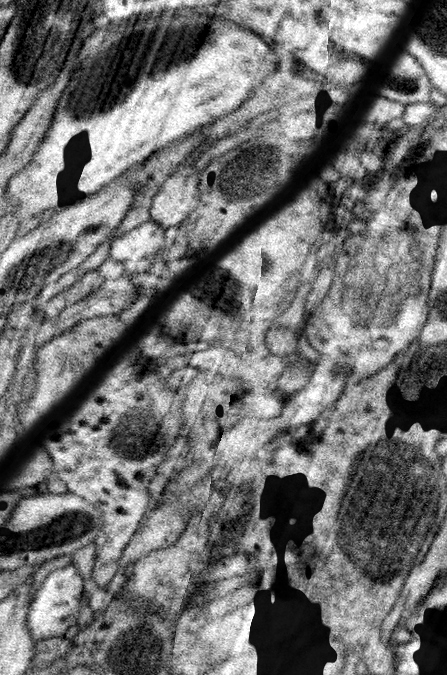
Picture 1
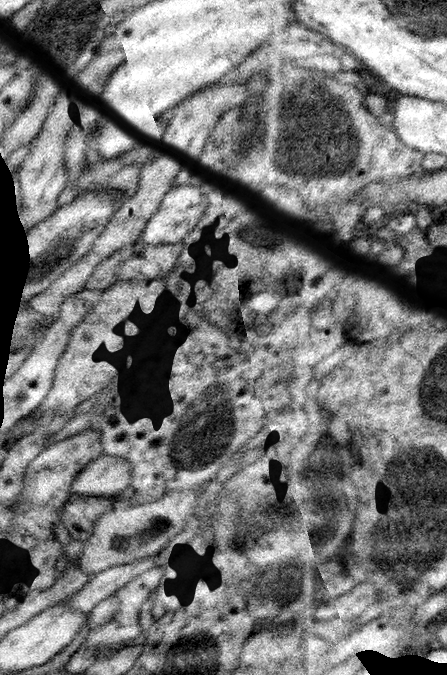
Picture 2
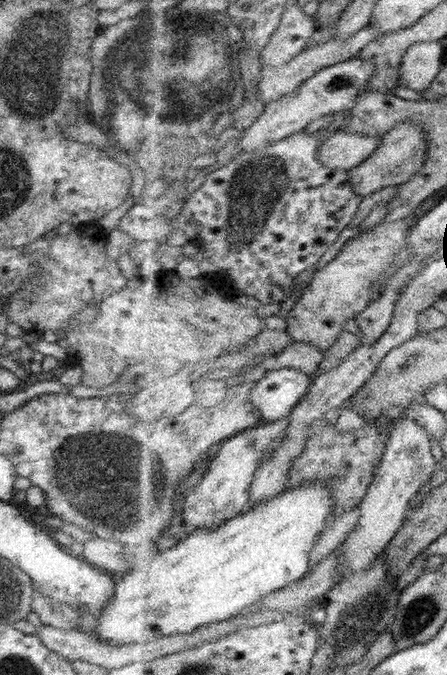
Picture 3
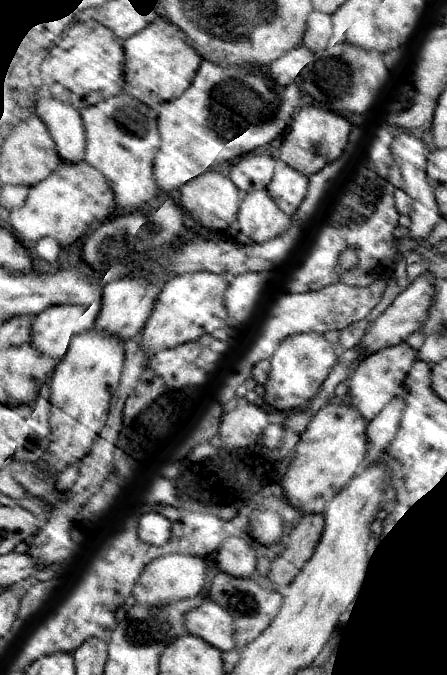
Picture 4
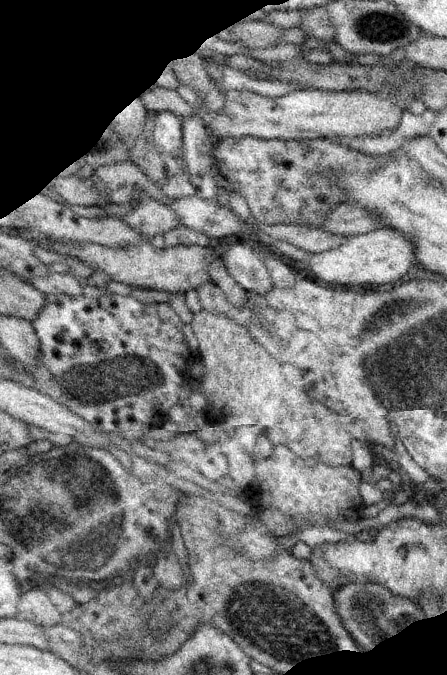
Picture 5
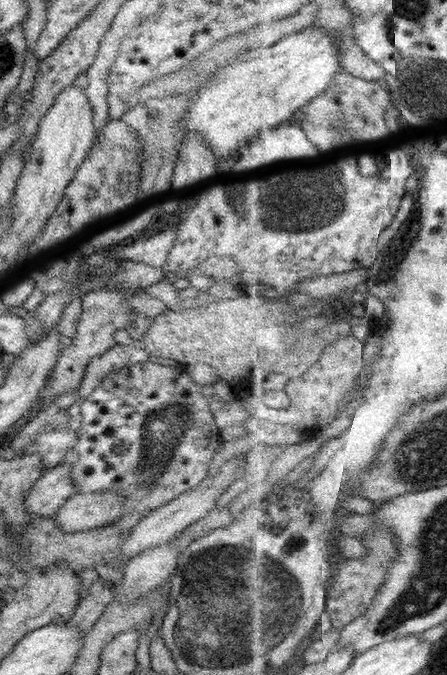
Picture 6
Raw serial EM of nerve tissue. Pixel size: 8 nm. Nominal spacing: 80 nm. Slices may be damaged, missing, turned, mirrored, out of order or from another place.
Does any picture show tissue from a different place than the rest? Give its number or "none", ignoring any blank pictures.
4

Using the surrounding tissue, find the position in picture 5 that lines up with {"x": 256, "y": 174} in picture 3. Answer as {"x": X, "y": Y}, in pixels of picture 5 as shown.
{"x": 75, "y": 394}

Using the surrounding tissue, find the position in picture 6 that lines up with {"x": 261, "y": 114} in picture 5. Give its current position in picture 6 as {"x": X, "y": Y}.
{"x": 13, "y": 233}

